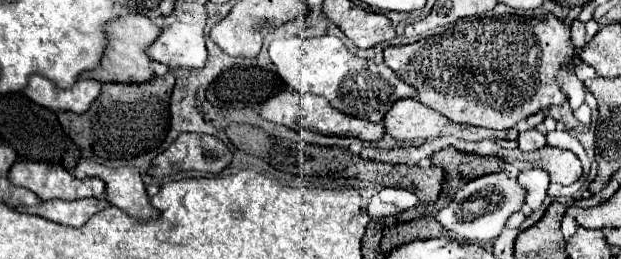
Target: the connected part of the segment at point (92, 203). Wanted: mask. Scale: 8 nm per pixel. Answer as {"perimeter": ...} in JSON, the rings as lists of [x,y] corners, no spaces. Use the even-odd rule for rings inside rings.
{"perimeter":[[[76,199],[76,201],[42,201],[36,207],[18,207],[20,213],[38,215],[44,219],[50,219],[54,223],[62,223],[68,227],[82,227],[94,213],[102,211],[110,203],[104,199]]]}

